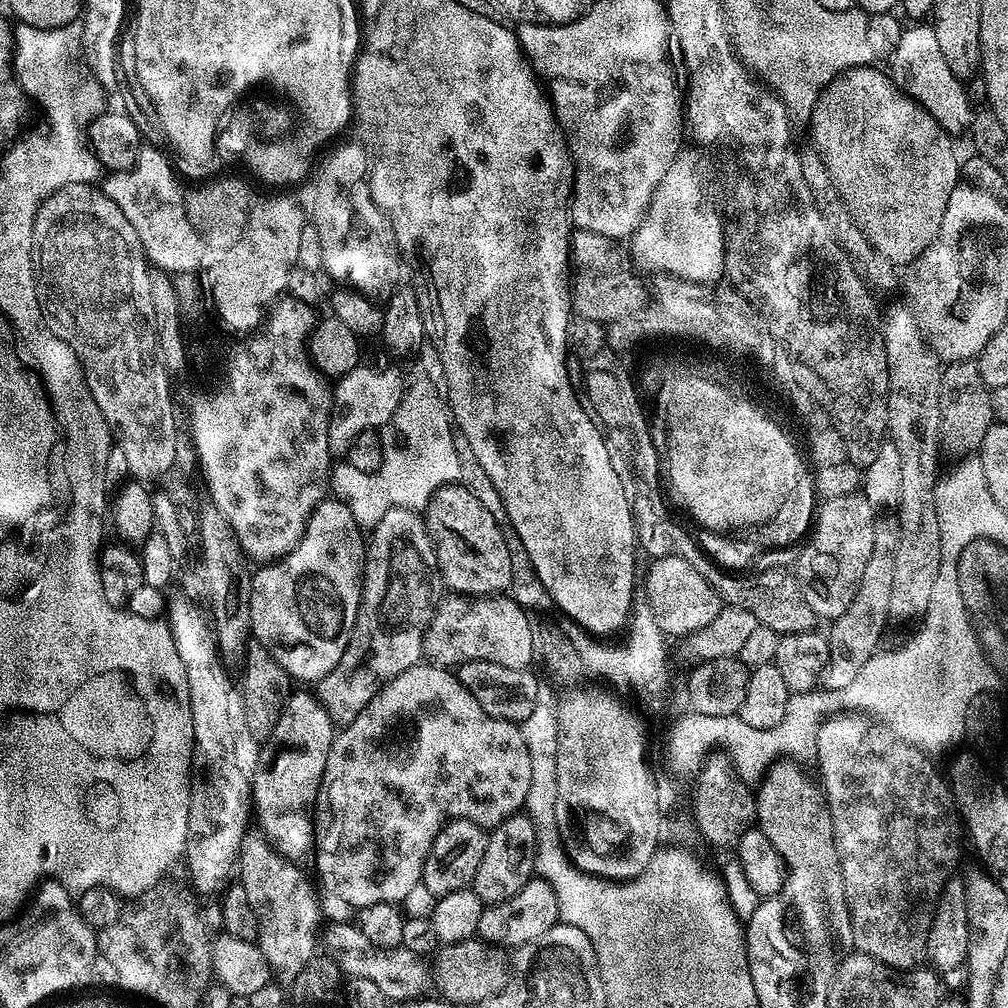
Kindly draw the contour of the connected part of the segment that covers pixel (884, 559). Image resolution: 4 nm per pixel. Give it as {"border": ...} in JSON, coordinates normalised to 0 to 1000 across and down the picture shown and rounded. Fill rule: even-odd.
{"border":[[[874,535],[867,542],[859,563],[855,565],[855,573],[851,577],[851,585],[839,601],[834,611],[820,620],[819,638],[821,640],[821,656],[813,669],[813,679],[818,684],[841,681],[847,675],[851,665],[859,659],[870,646],[869,638],[881,615],[881,594],[883,593],[883,577],[886,576],[888,535]]]}

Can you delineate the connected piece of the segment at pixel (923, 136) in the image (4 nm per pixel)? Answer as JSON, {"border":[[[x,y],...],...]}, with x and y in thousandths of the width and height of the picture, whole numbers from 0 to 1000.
{"border":[[[869,65],[841,67],[833,74],[828,75],[817,86],[812,97],[810,107],[806,110],[805,127],[806,139],[810,142],[807,143],[809,150],[813,151],[814,157],[819,161],[819,169],[823,169],[823,177],[827,177],[827,185],[831,185],[831,192],[835,192],[835,196],[839,200],[847,220],[855,228],[855,232],[859,232],[859,236],[863,236],[867,248],[871,248],[871,252],[879,252],[879,256],[883,256],[885,262],[890,264],[904,263],[910,254],[915,253],[921,247],[923,240],[927,240],[927,236],[935,224],[935,212],[938,212],[938,200],[942,200],[942,192],[948,188],[948,184],[954,175],[953,160],[951,158],[948,160],[948,151],[944,148],[945,136],[910,99],[904,99],[886,81],[884,74],[880,70],[872,71]]]}

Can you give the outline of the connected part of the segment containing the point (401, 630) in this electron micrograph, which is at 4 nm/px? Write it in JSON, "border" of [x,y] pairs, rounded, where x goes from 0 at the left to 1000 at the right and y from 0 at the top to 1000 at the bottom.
{"border":[[[406,504],[384,506],[383,510],[379,511],[379,516],[368,524],[363,536],[357,580],[357,600],[347,629],[347,637],[343,645],[339,645],[339,653],[335,653],[335,661],[331,661],[331,665],[327,665],[327,669],[317,674],[312,683],[313,693],[321,701],[330,719],[340,720],[351,716],[351,712],[359,708],[361,701],[388,675],[418,658],[421,626],[425,623],[425,618],[429,615],[429,608],[433,606],[435,598],[433,579],[435,580],[433,547],[421,522],[420,511]]]}

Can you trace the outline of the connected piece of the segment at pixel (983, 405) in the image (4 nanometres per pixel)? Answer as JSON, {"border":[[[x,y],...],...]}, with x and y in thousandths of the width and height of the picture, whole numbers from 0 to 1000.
{"border":[[[967,356],[945,357],[934,368],[931,383],[931,407],[933,408],[933,442],[947,454],[960,454],[971,445],[978,427],[986,420],[984,390],[970,371]]]}

